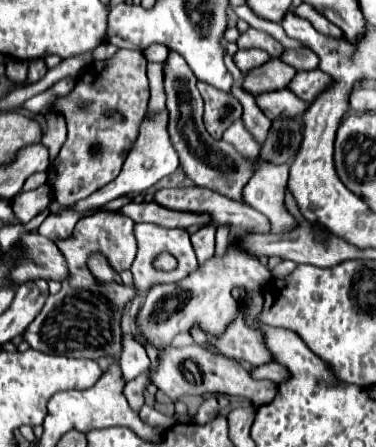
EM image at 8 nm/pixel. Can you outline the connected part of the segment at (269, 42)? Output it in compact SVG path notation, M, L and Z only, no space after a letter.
M249 28L247 32L243 32L237 40L237 46L239 46L239 50L249 50L249 48L267 50L271 54L271 58L281 58L281 54L285 52L285 48L273 36L269 36L267 32L255 30L255 28Z

